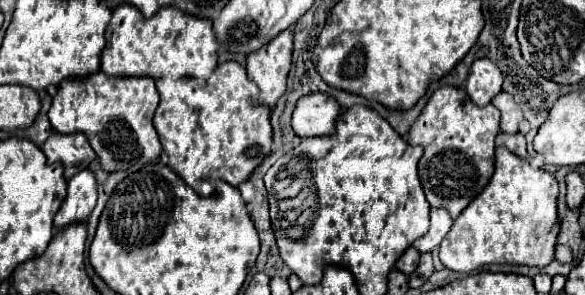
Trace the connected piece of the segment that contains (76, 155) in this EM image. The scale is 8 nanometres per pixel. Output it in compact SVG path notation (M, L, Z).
M53 132L45 144L41 146L43 154L47 156L47 162L61 162L65 168L65 178L69 180L79 170L87 168L91 160L95 158L93 148L89 146L89 140L81 132L73 134L57 134Z

